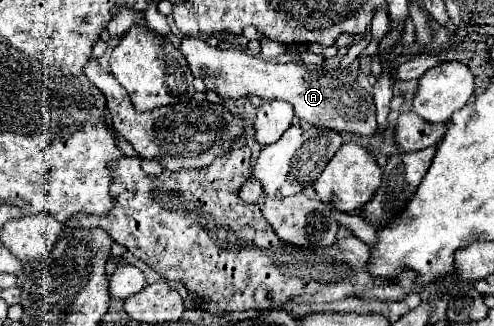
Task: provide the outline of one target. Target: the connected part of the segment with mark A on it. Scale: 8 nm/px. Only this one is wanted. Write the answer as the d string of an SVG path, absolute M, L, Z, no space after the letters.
M183 37L181 53L187 59L187 65L195 77L201 77L207 91L215 91L221 99L241 99L241 97L261 97L263 101L283 99L293 105L295 115L303 123L371 135L377 129L375 121L375 103L365 89L373 89L369 83L369 59L355 59L347 67L333 67L327 63L323 67L305 67L301 63L269 63L253 57L245 51L211 47L205 39Z

